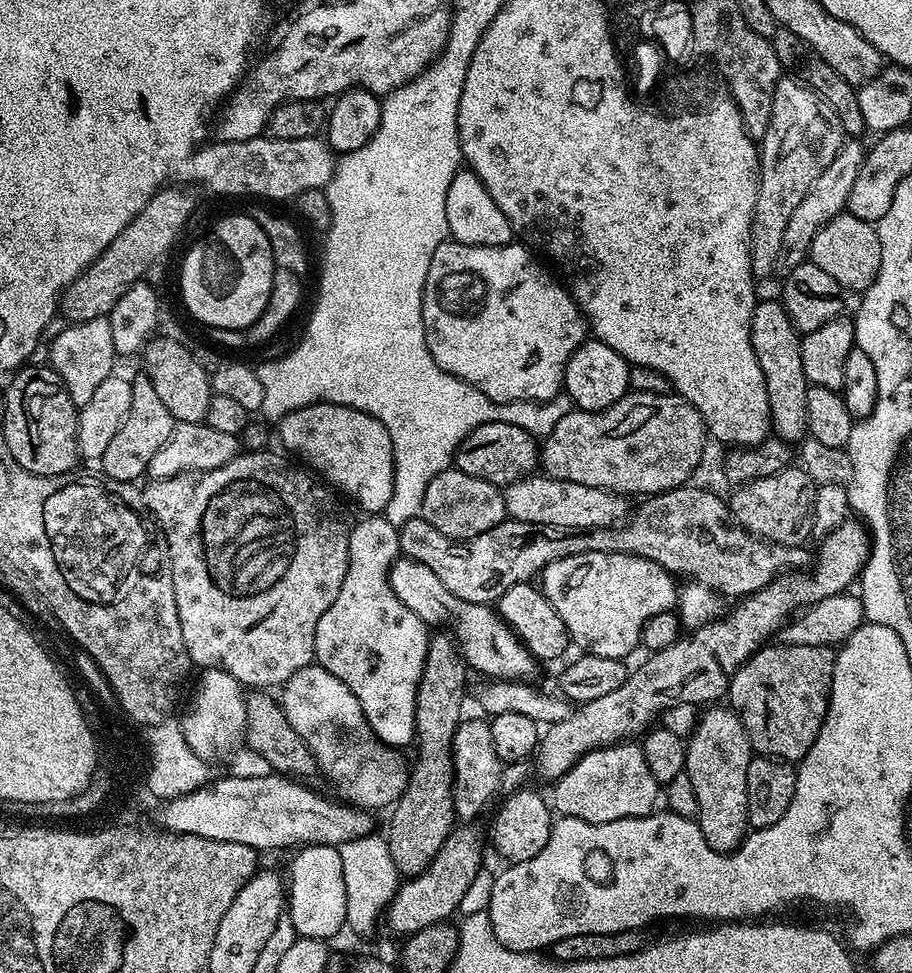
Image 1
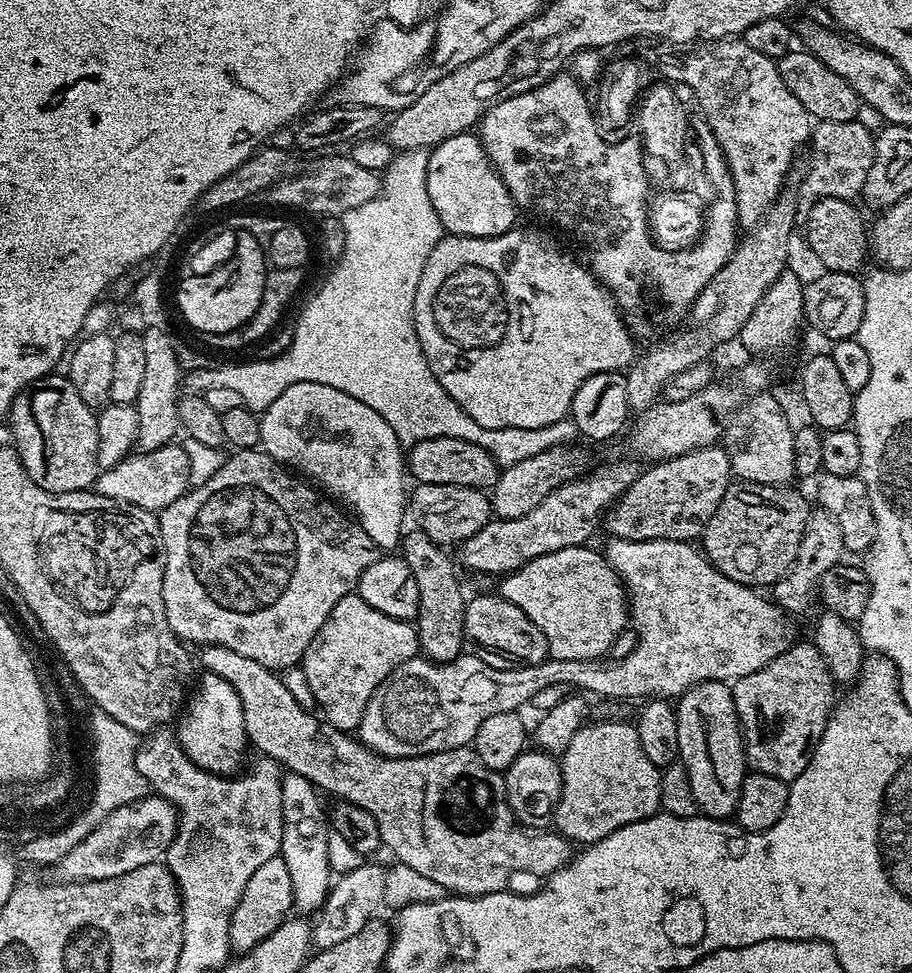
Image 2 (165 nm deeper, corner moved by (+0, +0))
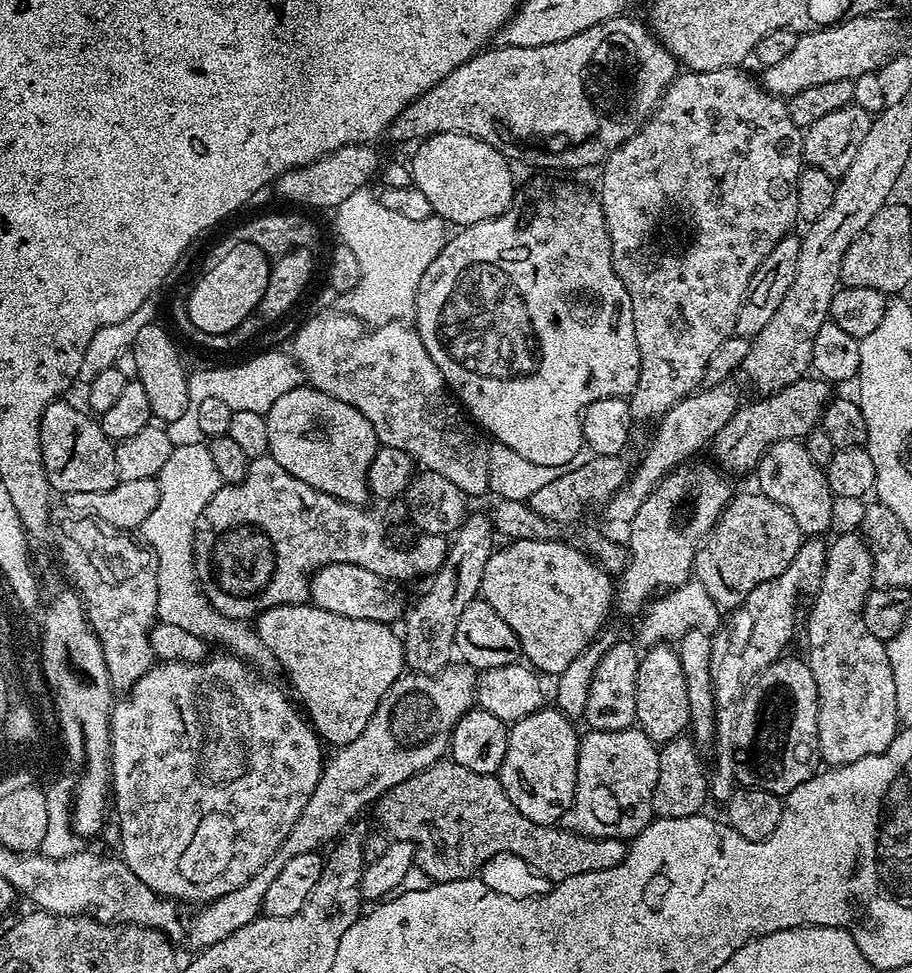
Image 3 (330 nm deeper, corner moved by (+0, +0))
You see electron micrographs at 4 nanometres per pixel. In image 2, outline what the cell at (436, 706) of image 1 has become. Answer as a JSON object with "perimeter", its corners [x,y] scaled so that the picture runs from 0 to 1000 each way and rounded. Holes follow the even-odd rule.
{"perimeter":[[[448,544],[440,552],[439,572],[450,583],[455,601],[458,602],[454,644],[456,655],[459,656],[461,670],[478,681],[499,678],[508,671],[507,662],[511,660],[509,641],[512,616],[500,590],[502,586],[499,577],[488,567],[484,560],[461,544]]]}

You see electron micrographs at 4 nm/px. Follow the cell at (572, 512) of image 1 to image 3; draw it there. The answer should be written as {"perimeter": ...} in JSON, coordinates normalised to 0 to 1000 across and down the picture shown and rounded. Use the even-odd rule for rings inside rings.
{"perimeter":[[[883,388],[862,397],[852,403],[834,406],[833,411],[826,415],[817,414],[808,419],[805,430],[787,442],[787,446],[781,451],[779,466],[791,477],[793,484],[823,486],[828,482],[833,468],[844,457],[854,452],[880,453],[888,447],[904,427],[904,418],[910,410],[910,396],[908,392],[898,388]],[[820,415],[820,416],[819,416]]]}

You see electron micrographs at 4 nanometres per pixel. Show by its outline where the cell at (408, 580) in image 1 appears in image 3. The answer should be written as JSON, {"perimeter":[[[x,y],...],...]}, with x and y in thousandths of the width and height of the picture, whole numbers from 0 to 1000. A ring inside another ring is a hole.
{"perimeter":[[[359,580],[340,597],[340,617],[345,624],[359,629],[430,643],[445,629],[443,613],[434,604],[438,604],[435,597],[420,596],[414,590],[391,580]]]}

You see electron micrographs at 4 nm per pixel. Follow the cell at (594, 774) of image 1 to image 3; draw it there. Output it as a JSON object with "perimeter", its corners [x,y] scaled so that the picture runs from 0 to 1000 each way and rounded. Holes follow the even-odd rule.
{"perimeter":[[[701,746],[663,752],[645,750],[641,753],[636,756],[632,815],[625,832],[621,832],[618,838],[617,850],[634,859],[695,861],[717,842],[715,825],[717,824],[717,808],[721,804],[721,779],[724,778],[721,766]]]}

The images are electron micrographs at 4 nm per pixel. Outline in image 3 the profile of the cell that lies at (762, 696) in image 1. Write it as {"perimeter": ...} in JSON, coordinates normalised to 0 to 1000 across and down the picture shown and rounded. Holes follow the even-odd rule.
{"perimeter":[[[867,672],[850,678],[846,683],[820,704],[816,718],[809,725],[811,734],[807,738],[807,754],[803,769],[807,774],[800,777],[806,801],[818,810],[834,810],[861,819],[866,812],[879,808],[900,788],[899,764],[897,763],[897,701],[888,689],[885,677]]]}

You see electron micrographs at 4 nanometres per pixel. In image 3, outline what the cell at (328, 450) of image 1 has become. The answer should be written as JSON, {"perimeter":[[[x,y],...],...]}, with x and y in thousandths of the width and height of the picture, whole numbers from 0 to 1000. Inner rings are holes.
{"perimeter":[[[341,397],[309,405],[292,424],[294,462],[305,479],[336,495],[346,506],[356,506],[380,518],[402,519],[406,514],[404,484],[414,453],[406,434],[379,413]]]}

